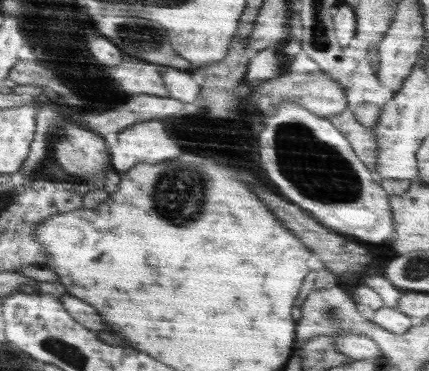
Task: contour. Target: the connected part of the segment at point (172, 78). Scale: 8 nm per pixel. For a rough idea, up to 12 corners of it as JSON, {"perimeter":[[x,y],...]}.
{"perimeter":[[164,70],[171,98],[193,105],[201,92],[202,76]]}

